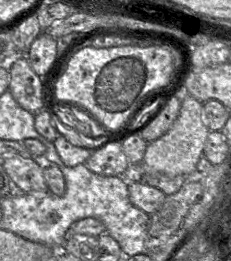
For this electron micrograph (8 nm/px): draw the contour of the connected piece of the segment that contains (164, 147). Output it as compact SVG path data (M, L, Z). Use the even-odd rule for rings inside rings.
M183 93L178 117L165 134L148 143L142 162L139 166L133 166L132 177L142 178L146 173L162 173L169 177L187 176L203 156L209 132L203 116L203 103Z

